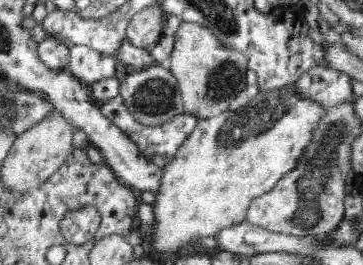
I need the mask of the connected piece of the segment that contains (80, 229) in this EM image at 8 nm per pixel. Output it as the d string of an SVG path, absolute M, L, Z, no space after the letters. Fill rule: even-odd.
M89 203L67 211L59 219L58 226L66 243L76 247L92 241L99 232L102 221L99 207Z

